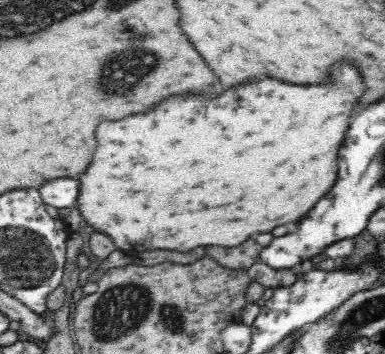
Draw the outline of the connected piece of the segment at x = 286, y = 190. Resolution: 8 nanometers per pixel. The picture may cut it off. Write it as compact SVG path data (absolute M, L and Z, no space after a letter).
M337 64L333 68L333 80L329 84L319 86L295 86L285 84L273 78L263 78L253 84L245 84L241 88L231 88L225 94L221 94L217 100L201 100L201 98L177 98L165 102L161 108L145 114L145 116L131 116L125 120L105 120L97 128L97 152L93 156L93 162L87 166L87 170L79 176L81 188L77 196L77 208L81 212L83 227L87 230L97 230L107 234L113 244L119 250L179 250L189 252L197 246L237 246L243 240L247 240L251 234L257 232L271 232L273 228L297 222L301 216L305 216L317 200L329 192L329 188L337 180L337 150L342 145L341 140L345 136L345 130L349 128L349 114L353 108L353 98L361 96L365 86L361 84L359 72L349 64Z

